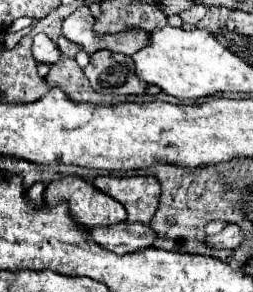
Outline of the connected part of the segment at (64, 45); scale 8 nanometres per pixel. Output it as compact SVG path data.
M60 37L60 39L58 39L58 49L60 49L66 57L72 57L72 59L74 59L74 55L76 55L78 51L82 51L82 45L72 43L72 41L66 39L66 37Z

